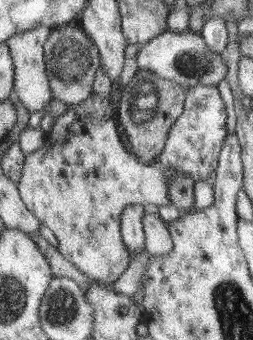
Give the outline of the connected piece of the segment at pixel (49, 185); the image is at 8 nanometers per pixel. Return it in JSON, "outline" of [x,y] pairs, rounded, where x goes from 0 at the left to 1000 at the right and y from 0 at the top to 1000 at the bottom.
{"outline":[[[375,271],[332,300],[277,306],[257,332],[217,347],[202,385],[182,388],[170,429],[103,456],[67,541],[95,600],[217,688],[233,715],[225,732],[245,750],[320,803],[415,838],[462,826],[514,776],[518,744],[474,682],[474,653],[498,609],[569,606],[581,597],[644,606],[672,597],[660,494],[613,479],[573,485],[530,450],[494,438],[462,391],[439,297]]]}

